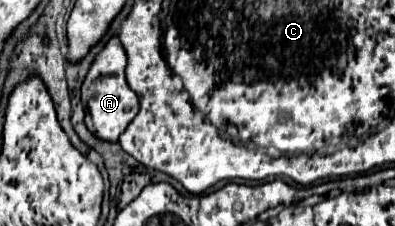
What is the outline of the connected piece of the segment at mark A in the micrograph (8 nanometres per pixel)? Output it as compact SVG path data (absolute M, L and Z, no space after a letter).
M110 37L102 51L94 57L90 71L82 83L82 105L86 111L84 123L90 133L104 141L118 141L120 133L138 113L138 97L124 79L124 67L126 67L124 47L118 37Z

